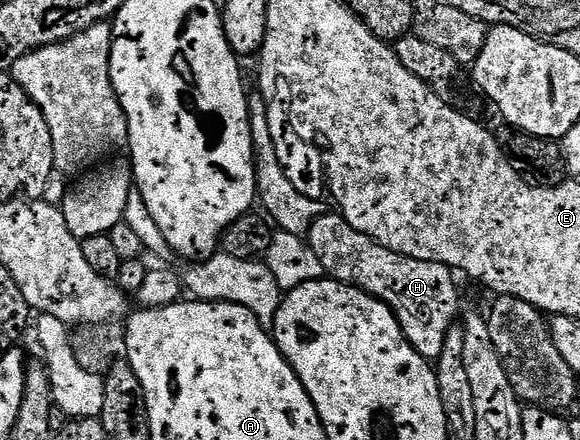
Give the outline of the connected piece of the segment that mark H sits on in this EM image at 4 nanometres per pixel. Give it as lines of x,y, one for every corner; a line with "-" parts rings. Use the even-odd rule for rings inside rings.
317,217
310,227
314,232
313,245
318,245
318,253
326,257
324,269
330,265
326,273
331,278
345,281
347,285
356,285
383,301
398,317
410,346
430,359
437,358
451,332
450,324
460,313
460,309
450,309
450,305
446,305
446,301
450,301
450,293
446,293
446,273
438,269
440,263
393,253
360,231
350,233
352,226
346,229
349,223
342,225
342,222
344,218
340,221
321,221

